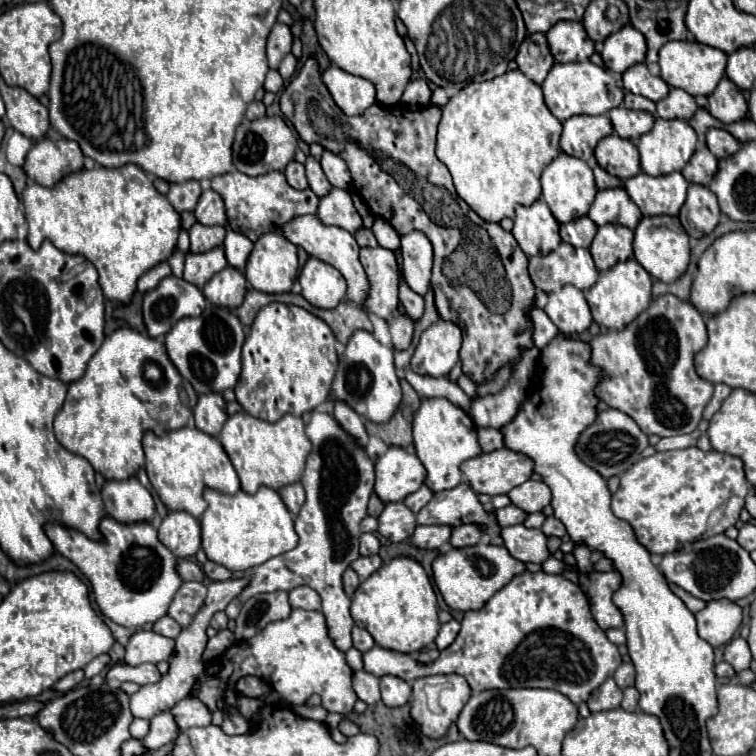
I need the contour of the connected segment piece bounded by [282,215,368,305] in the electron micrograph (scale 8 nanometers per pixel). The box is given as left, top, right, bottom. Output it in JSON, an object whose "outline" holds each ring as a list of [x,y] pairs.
{"outline":[[[300,215],[300,217],[290,219],[286,225],[282,225],[282,235],[288,241],[292,241],[294,245],[300,245],[308,255],[318,257],[320,261],[330,263],[332,267],[336,267],[342,273],[342,277],[346,279],[346,283],[348,283],[348,297],[352,301],[356,301],[358,305],[364,303],[368,283],[366,283],[366,273],[364,273],[364,269],[360,265],[360,259],[358,259],[360,247],[356,243],[356,239],[352,237],[352,233],[348,233],[348,231],[340,229],[340,227],[324,225],[318,219],[318,215]]]}

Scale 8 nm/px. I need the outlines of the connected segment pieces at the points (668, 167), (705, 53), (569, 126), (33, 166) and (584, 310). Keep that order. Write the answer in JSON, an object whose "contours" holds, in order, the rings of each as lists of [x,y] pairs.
{"contours":[[[[656,119],[652,131],[640,137],[640,169],[646,175],[682,171],[696,149],[696,133],[682,119]]],[[[668,41],[660,49],[660,61],[658,61],[662,73],[660,77],[670,87],[680,87],[690,95],[710,95],[718,81],[724,77],[726,69],[726,53],[702,43],[690,43],[690,41]]],[[[576,115],[564,121],[560,147],[564,153],[588,161],[596,143],[612,131],[612,121],[606,115]]],[[[52,128],[45,137],[48,139],[36,141],[32,145],[22,169],[36,183],[44,187],[52,187],[64,175],[80,171],[84,163],[84,155],[74,141],[60,139],[62,136]]],[[[566,285],[560,291],[550,293],[550,301],[544,311],[564,335],[582,333],[592,323],[592,313],[586,297],[574,285]]]]}

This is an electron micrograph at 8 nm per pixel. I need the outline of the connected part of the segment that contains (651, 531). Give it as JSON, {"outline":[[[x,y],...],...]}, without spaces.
{"outline":[[[698,447],[664,451],[652,457],[640,459],[634,463],[622,477],[620,489],[612,495],[612,513],[630,523],[634,529],[636,541],[644,545],[654,555],[666,555],[680,549],[684,543],[694,543],[698,539],[724,533],[738,521],[740,509],[744,507],[744,497],[748,493],[748,481],[744,477],[742,461],[738,457],[718,453],[718,451],[700,451]]]}

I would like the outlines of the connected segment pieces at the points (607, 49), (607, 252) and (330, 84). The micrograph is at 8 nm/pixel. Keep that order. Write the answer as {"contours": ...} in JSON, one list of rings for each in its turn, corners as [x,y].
{"contours":[[[[632,25],[622,27],[604,41],[602,49],[604,65],[616,73],[624,73],[628,67],[636,63],[644,63],[646,59],[646,39]]],[[[622,225],[598,227],[598,233],[590,245],[590,253],[598,271],[606,271],[614,263],[630,259],[632,239],[634,239],[634,233],[628,227],[622,227]]],[[[330,65],[322,79],[332,99],[346,115],[360,115],[376,103],[376,89],[368,79],[350,75],[336,65]]]]}

